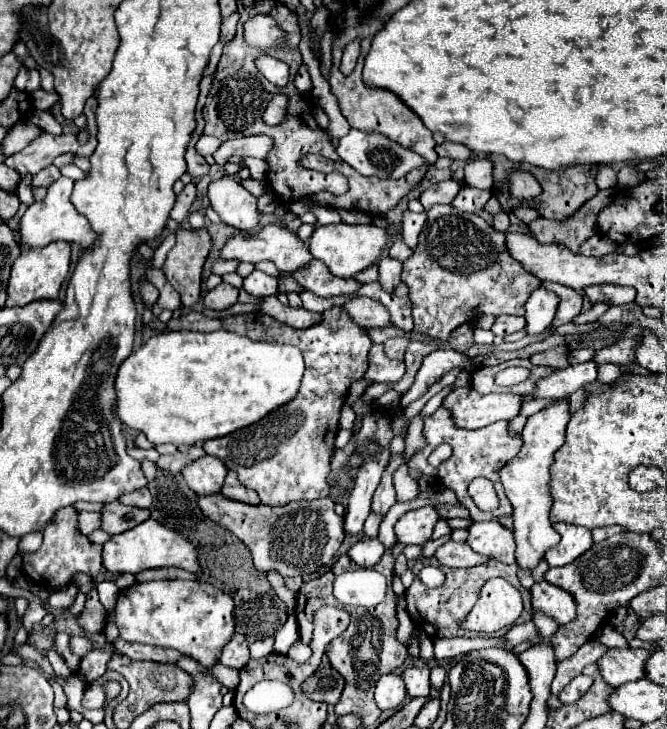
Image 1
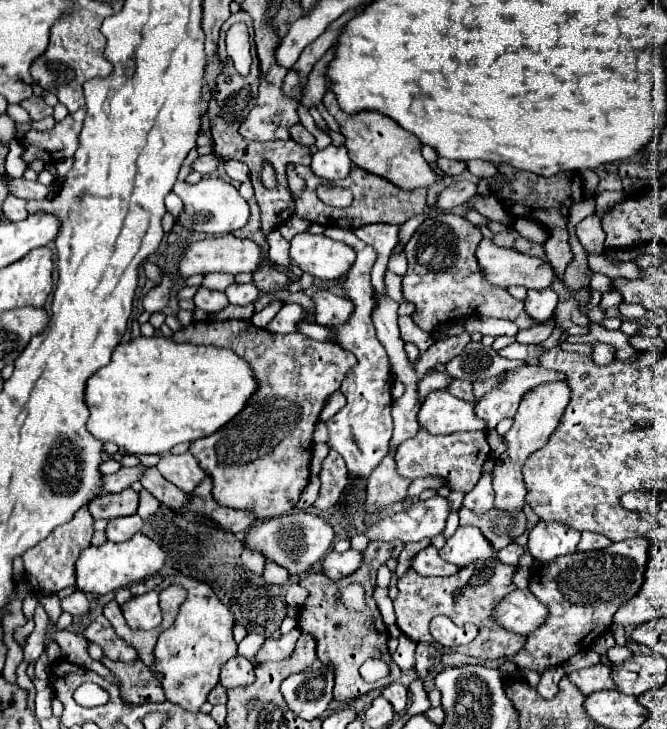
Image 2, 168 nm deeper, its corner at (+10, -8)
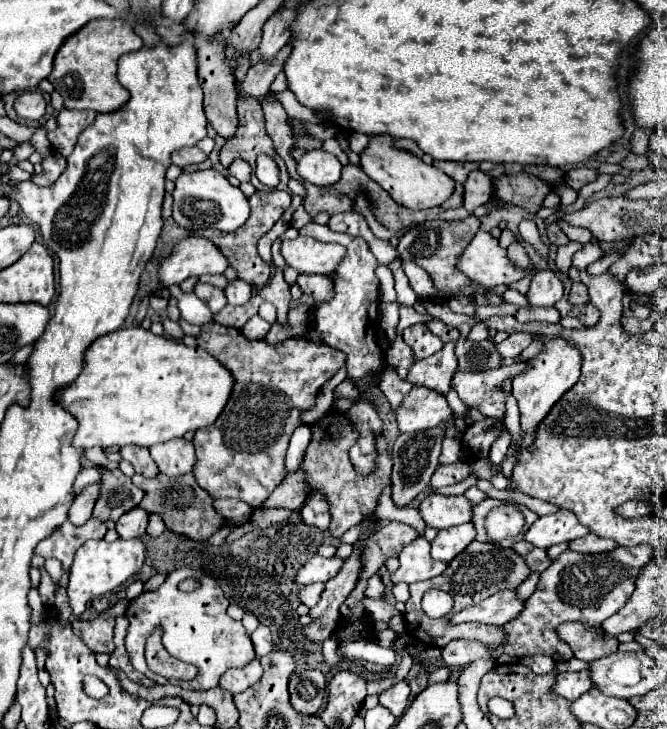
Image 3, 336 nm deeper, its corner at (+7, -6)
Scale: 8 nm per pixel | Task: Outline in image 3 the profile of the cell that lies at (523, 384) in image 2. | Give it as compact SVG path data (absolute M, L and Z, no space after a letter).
M512 364L504 368L494 370L468 370L468 372L456 372L452 376L452 390L458 392L460 400L466 406L472 406L480 410L484 416L502 420L506 414L506 394L502 392L502 382L506 378L514 378L522 370L526 370L528 364Z

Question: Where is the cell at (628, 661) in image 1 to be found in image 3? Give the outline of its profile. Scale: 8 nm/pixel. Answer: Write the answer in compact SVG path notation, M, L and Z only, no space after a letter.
M586 670L582 672L564 672L564 674L556 674L554 678L554 694L562 696L566 700L576 700L580 694L588 692L592 688L590 682L590 674Z

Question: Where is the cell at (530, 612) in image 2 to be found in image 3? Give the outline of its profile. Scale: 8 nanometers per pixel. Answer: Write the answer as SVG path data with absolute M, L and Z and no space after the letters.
M498 592L472 608L464 608L462 612L454 614L454 622L484 622L484 624L494 624L502 626L516 618L522 612L524 604L516 598L516 592Z

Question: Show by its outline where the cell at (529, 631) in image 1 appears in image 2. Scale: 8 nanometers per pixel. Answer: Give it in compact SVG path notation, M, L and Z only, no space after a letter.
M633 538L615 542L605 550L567 554L537 568L529 582L529 590L549 608L549 616L541 628L527 636L523 650L519 650L515 656L495 660L481 660L459 652L449 652L443 654L443 666L483 664L489 668L499 668L505 660L511 660L519 668L545 674L545 670L565 664L573 654L589 648L603 632L607 632L615 610L619 610L629 598L637 596L637 590L641 590L641 582L645 580L647 550L647 538Z

